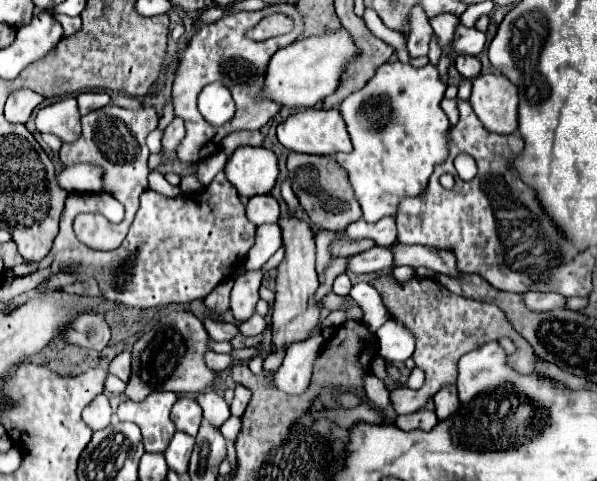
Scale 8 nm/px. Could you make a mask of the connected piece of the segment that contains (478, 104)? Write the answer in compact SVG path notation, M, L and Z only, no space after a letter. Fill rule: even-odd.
M503 74L477 76L469 102L489 132L513 134L517 130L519 90Z

